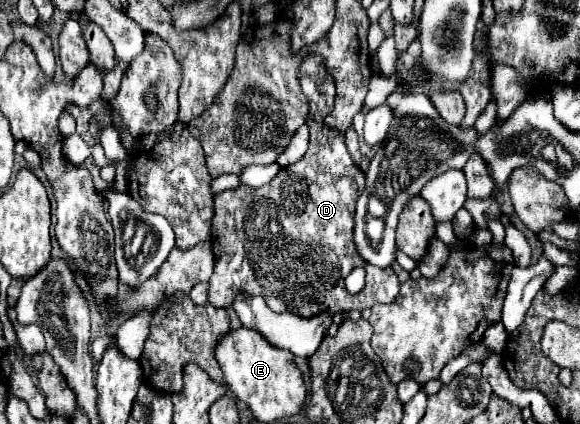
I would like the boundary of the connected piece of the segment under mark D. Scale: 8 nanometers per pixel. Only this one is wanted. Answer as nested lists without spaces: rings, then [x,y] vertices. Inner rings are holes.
[[[308,54],[300,64],[298,80],[310,106],[306,120],[310,128],[310,142],[306,154],[296,164],[282,168],[266,186],[238,186],[214,196],[212,250],[216,254],[216,266],[208,292],[208,302],[212,306],[228,308],[236,292],[242,290],[252,296],[262,294],[264,302],[274,312],[292,312],[300,318],[312,318],[322,312],[334,314],[342,310],[370,309],[376,303],[393,302],[399,294],[401,283],[393,269],[376,268],[368,262],[362,262],[354,246],[354,206],[364,188],[364,172],[354,166],[344,144],[344,134],[324,124],[324,116],[332,112],[332,98],[336,96],[334,78],[318,54]],[[356,266],[366,270],[366,288],[358,296],[348,296],[344,290],[344,278]]]

